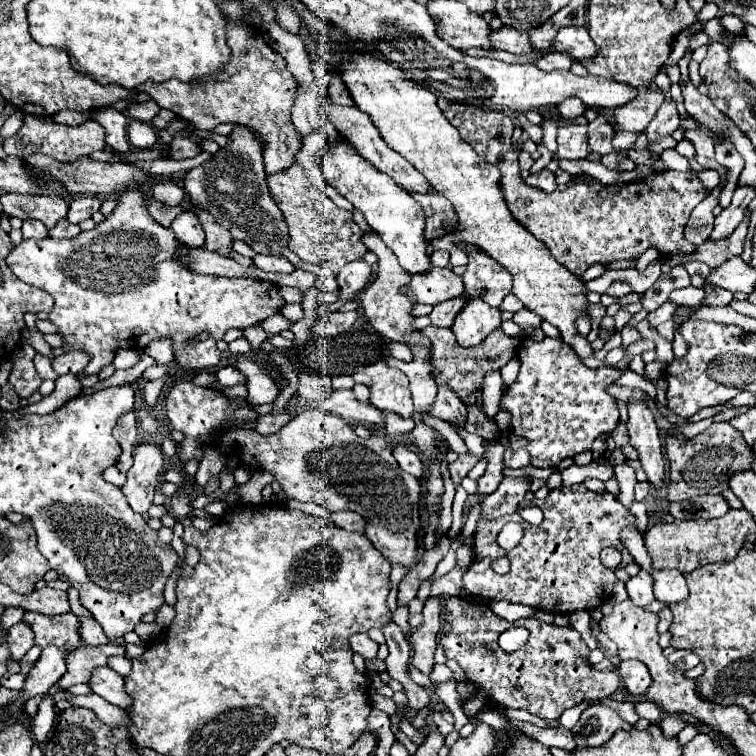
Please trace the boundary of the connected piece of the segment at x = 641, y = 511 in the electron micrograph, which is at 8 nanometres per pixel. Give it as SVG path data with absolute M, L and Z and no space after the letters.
M633 501L629 511L637 517L637 529L643 535L647 531L647 509L645 509L645 503L643 501Z

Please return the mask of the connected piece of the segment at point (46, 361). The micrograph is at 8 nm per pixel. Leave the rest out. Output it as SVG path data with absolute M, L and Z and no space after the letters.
M37 353L35 359L33 359L33 363L35 363L35 369L37 369L37 373L39 373L41 379L51 379L51 381L57 379L57 373L51 369L51 359L49 357Z

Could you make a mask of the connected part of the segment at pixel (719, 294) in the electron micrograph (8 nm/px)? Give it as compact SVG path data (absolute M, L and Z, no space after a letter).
M707 285L705 291L709 293L709 295L705 295L705 303L707 305L727 305L727 303L733 301L733 293L723 291L723 289L715 287L715 285Z

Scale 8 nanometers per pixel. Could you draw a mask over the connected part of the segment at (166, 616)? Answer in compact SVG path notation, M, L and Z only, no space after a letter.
M163 605L159 611L157 611L157 619L155 619L155 623L157 625L171 625L171 621L173 621L173 617L175 617L175 611L173 611L173 607L169 607L169 605Z

